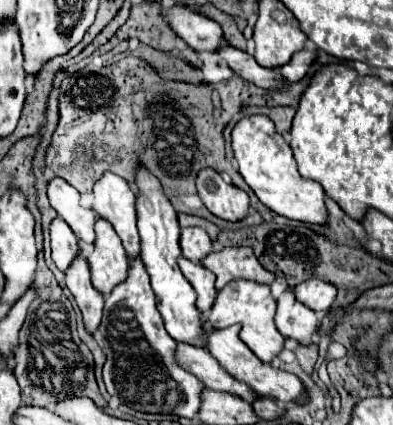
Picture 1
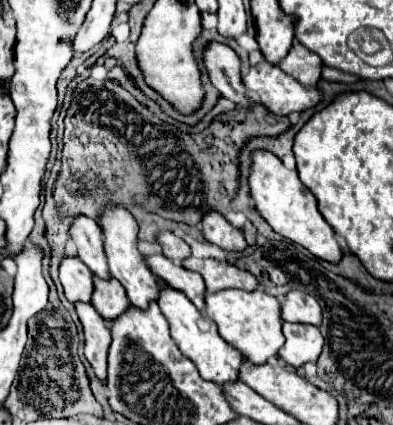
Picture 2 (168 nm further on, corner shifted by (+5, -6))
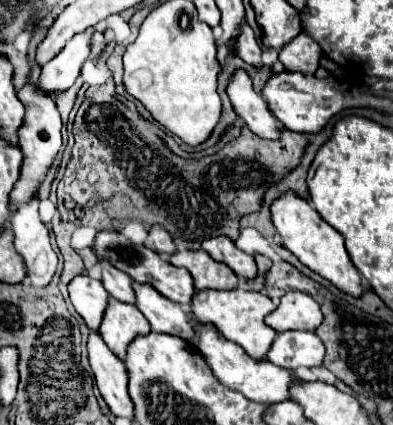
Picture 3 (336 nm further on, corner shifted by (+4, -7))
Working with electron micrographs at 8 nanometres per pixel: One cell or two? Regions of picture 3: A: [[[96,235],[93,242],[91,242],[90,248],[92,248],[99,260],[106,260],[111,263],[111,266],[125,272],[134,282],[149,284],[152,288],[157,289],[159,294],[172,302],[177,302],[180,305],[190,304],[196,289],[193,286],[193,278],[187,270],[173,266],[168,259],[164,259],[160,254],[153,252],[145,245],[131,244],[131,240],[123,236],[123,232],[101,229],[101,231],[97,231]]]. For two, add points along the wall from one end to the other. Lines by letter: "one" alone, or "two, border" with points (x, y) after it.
A: one

